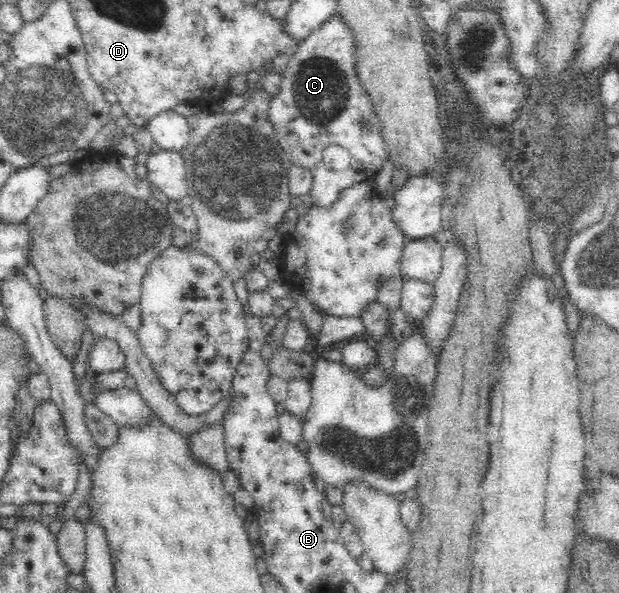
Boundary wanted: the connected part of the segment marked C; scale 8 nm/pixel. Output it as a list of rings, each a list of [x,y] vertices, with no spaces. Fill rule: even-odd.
[[[330,17],[306,39],[297,46],[297,50],[289,56],[288,65],[281,74],[280,86],[268,102],[267,117],[274,129],[278,143],[293,165],[306,168],[311,174],[311,190],[314,206],[329,209],[345,192],[360,181],[372,180],[387,159],[386,147],[380,135],[378,117],[374,114],[374,107],[370,104],[370,97],[360,86],[354,70],[355,39],[350,36],[350,29],[342,24],[340,17]],[[338,144],[346,148],[350,156],[347,168],[336,172],[322,164],[322,152],[330,146]]]

